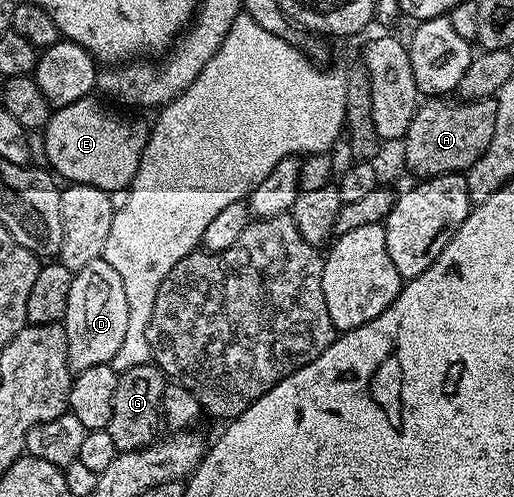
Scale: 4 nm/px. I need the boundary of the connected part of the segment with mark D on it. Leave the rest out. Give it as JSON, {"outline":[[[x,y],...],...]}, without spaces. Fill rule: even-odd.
{"outline":[[[100,258],[74,273],[73,286],[69,286],[69,306],[61,323],[67,335],[67,367],[72,373],[111,363],[117,350],[121,350],[121,342],[125,342],[129,302],[125,302],[121,274],[117,274],[109,262]]]}

